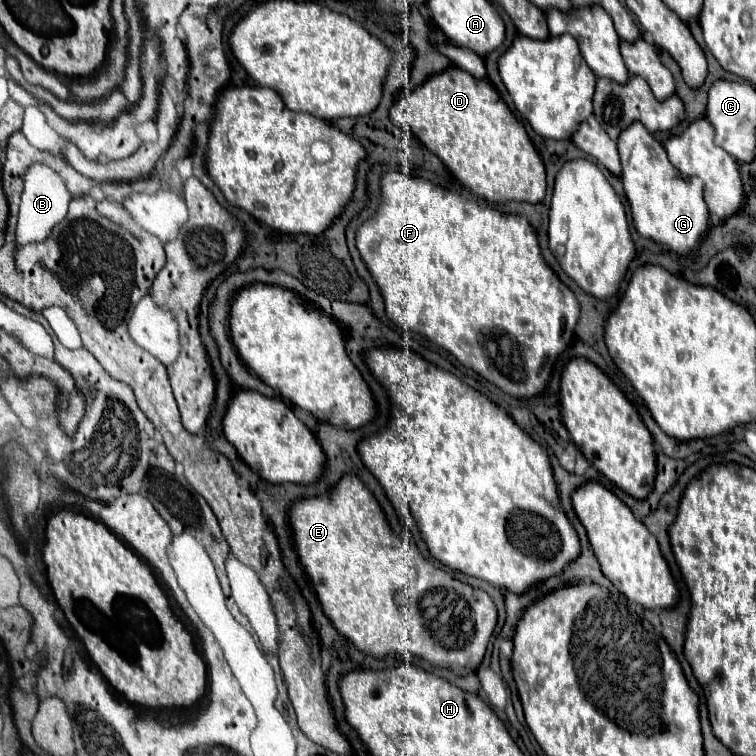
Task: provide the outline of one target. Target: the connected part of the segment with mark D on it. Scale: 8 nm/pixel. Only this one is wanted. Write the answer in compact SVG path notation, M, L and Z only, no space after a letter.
M450 66L448 70L434 74L422 86L418 86L407 95L408 106L404 110L406 118L402 120L403 129L414 132L420 142L436 154L446 168L474 194L486 198L488 202L530 202L536 204L546 194L546 170L540 154L536 152L530 136L522 122L510 112L506 102L498 96L498 92L486 80L476 80L468 72Z

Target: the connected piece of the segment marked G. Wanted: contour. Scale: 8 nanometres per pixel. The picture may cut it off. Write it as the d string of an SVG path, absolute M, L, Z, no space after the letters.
M638 122L622 132L618 138L618 152L622 160L622 184L632 208L636 230L646 238L668 246L672 252L694 260L710 222L702 196L702 180L691 177L688 180L691 184L688 184L670 164L664 146Z

